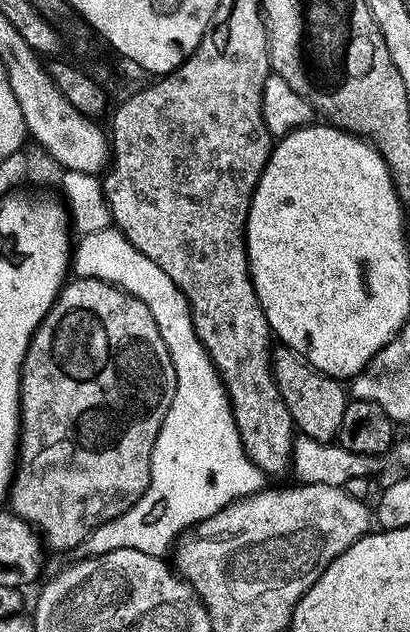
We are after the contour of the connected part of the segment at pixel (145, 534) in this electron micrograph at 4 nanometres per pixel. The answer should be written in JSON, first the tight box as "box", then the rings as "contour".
{"box":[70,226,266,558],"contour":[[[114,226],[98,230],[97,233],[81,235],[75,241],[74,251],[70,257],[70,268],[77,277],[92,276],[96,280],[105,280],[107,284],[117,285],[141,300],[154,316],[154,322],[162,334],[162,342],[166,342],[166,350],[170,350],[176,375],[174,402],[154,442],[148,489],[142,494],[142,498],[138,498],[138,502],[134,502],[134,506],[130,506],[118,518],[94,529],[74,552],[77,557],[87,558],[110,554],[114,550],[142,550],[142,554],[164,558],[189,528],[194,528],[206,518],[218,514],[218,510],[222,510],[233,500],[261,491],[265,487],[266,477],[242,446],[238,426],[234,422],[234,414],[228,401],[228,392],[194,330],[188,299],[184,297],[182,290],[178,290],[175,282],[158,266],[154,266],[154,262],[150,262],[146,254],[142,254],[133,244],[129,244],[127,238]]]}

